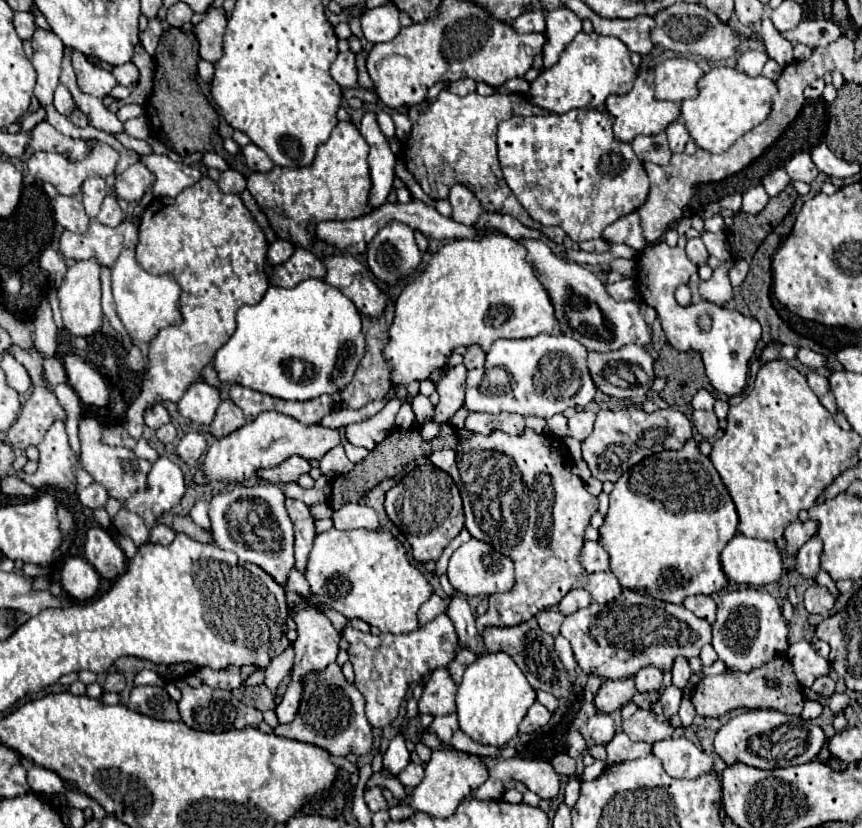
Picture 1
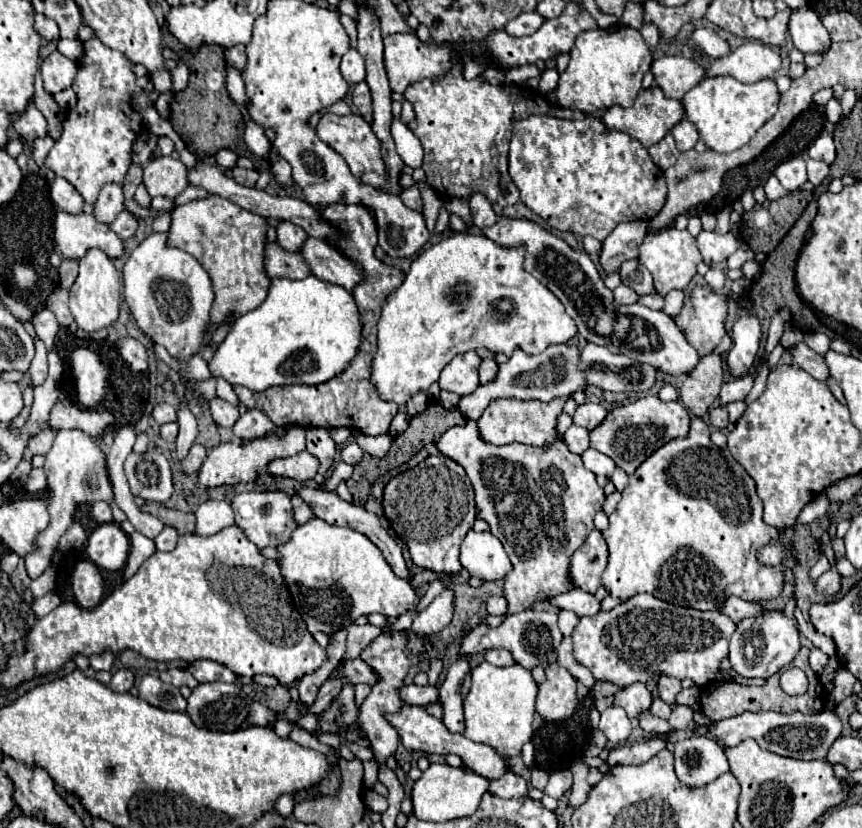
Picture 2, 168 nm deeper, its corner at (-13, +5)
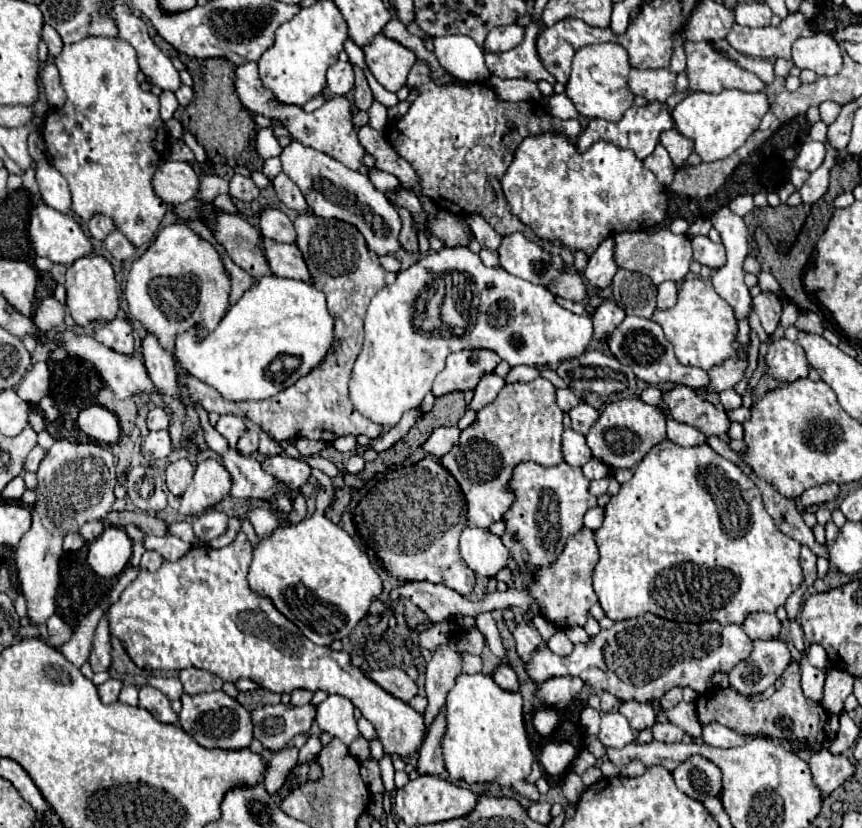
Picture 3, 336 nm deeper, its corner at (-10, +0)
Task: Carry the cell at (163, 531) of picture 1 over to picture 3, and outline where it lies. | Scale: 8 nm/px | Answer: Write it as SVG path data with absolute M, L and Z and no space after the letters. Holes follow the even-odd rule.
M146 550L144 554L142 554L142 560L140 560L140 568L142 570L150 570L150 572L156 572L160 566L162 566L162 556L158 554L158 552L154 552L154 550Z

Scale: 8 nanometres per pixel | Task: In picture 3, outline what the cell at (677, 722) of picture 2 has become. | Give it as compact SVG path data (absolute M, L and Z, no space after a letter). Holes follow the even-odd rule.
M654 724L652 728L652 734L654 734L654 740L658 742L666 742L666 744L672 744L672 742L680 742L684 738L684 730L674 726L674 724Z

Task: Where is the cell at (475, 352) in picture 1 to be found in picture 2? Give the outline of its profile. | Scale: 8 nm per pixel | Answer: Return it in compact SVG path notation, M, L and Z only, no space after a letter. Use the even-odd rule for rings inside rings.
M483 359L479 365L479 379L481 383L491 381L497 375L497 363L493 359Z

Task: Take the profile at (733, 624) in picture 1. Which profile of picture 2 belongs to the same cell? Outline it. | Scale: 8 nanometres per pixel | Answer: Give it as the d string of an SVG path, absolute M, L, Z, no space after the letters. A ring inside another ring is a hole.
M765 609L755 617L745 617L737 623L735 633L729 641L729 659L731 667L743 677L771 677L785 665L793 661L799 651L799 631L797 623L785 617L779 609Z

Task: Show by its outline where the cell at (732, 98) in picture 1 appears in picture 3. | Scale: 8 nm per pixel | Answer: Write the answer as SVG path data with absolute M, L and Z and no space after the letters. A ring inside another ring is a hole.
M724 90L720 94L704 94L694 92L688 94L674 110L672 120L674 128L694 142L694 152L702 158L702 162L716 162L728 158L734 150L738 150L748 136L760 126L762 116L768 112L768 100L762 92L746 94L740 90Z

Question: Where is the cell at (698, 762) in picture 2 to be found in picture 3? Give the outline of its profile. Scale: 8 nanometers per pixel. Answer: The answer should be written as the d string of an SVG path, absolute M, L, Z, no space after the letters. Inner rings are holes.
M692 756L682 762L674 772L676 786L690 798L704 802L706 798L718 798L722 790L722 772L716 764L702 756Z

